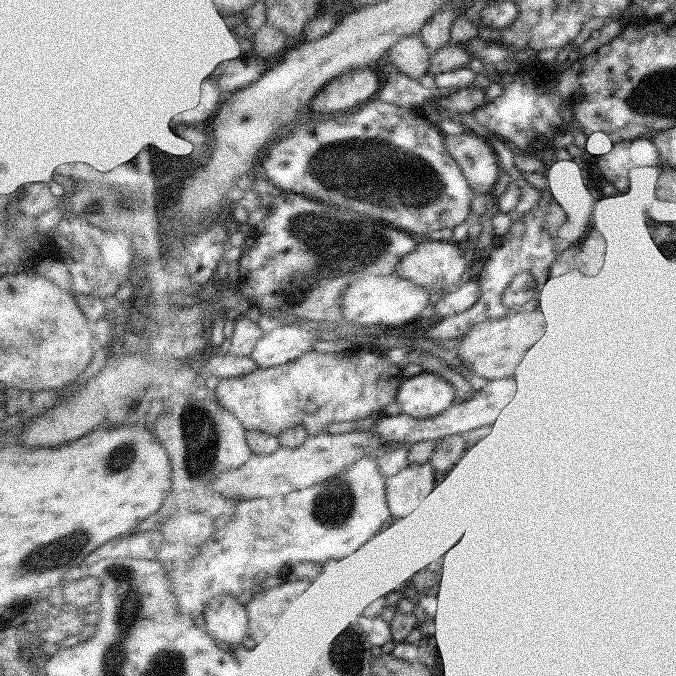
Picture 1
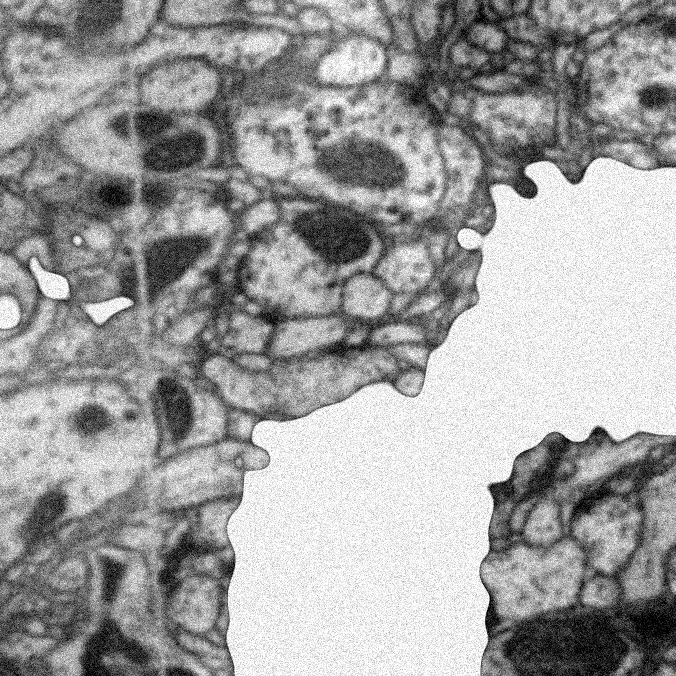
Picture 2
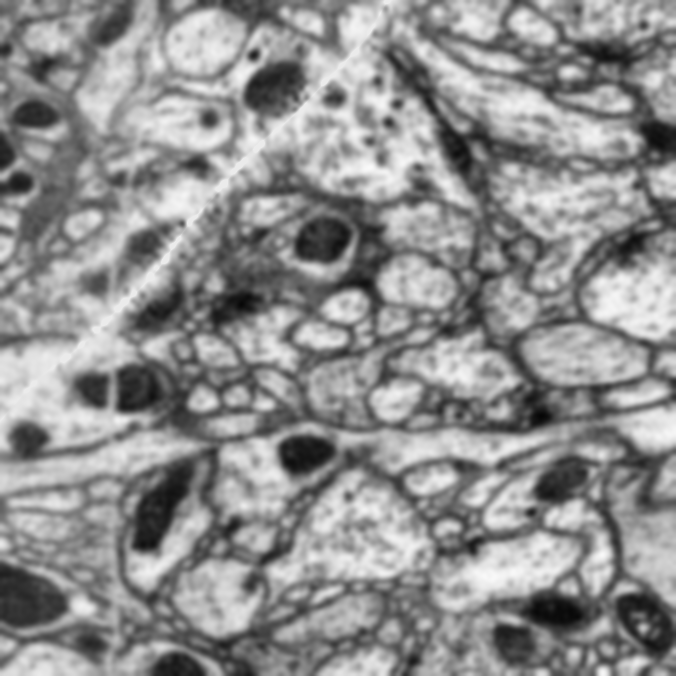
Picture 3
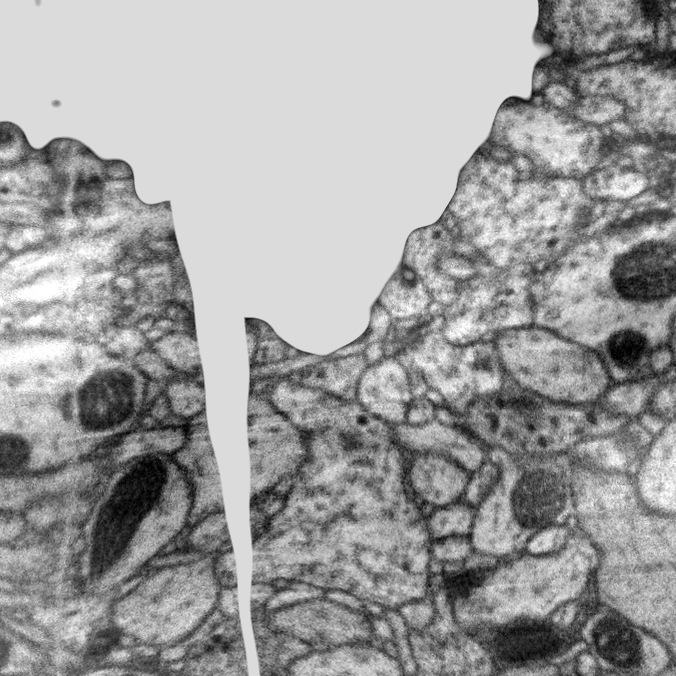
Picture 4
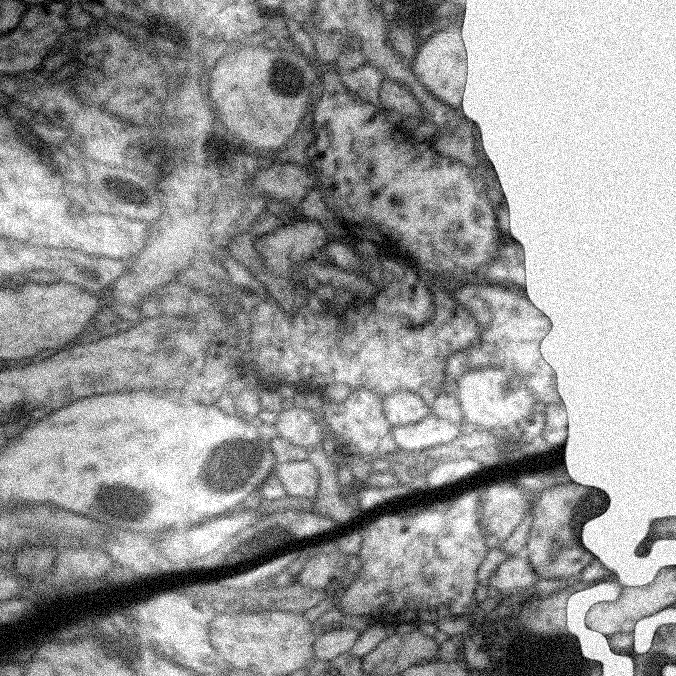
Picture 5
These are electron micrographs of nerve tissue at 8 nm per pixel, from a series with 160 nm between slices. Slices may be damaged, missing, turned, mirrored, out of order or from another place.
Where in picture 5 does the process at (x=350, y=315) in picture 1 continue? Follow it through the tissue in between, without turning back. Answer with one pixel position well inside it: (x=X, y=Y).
(x=405, y=408)

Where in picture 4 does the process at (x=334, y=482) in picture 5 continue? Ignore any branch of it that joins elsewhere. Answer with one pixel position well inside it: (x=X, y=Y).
(x=258, y=450)

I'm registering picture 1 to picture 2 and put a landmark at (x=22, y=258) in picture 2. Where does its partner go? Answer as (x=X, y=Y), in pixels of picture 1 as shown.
(x=60, y=287)

